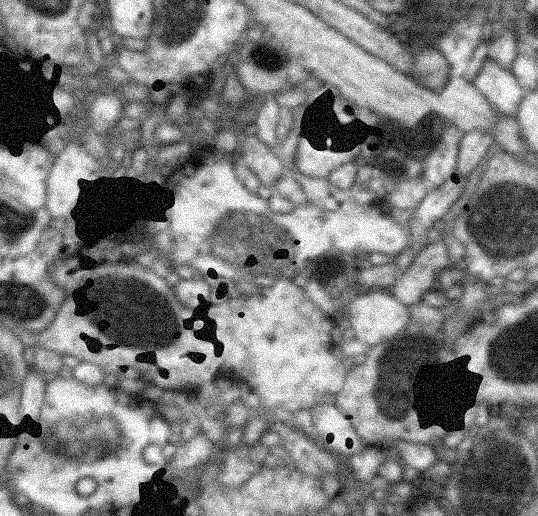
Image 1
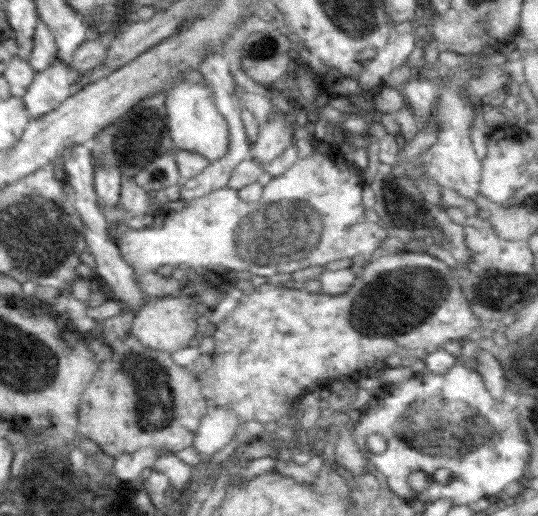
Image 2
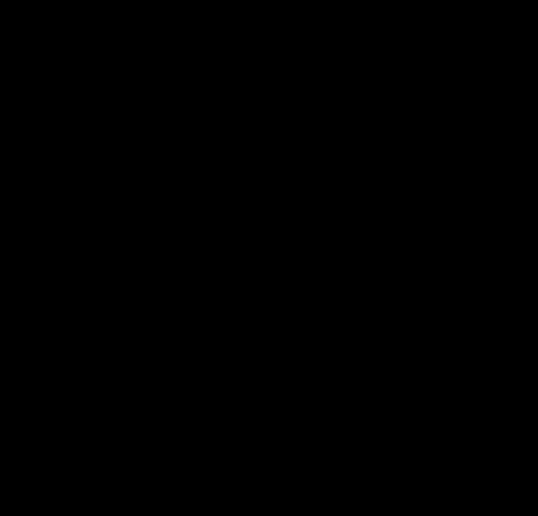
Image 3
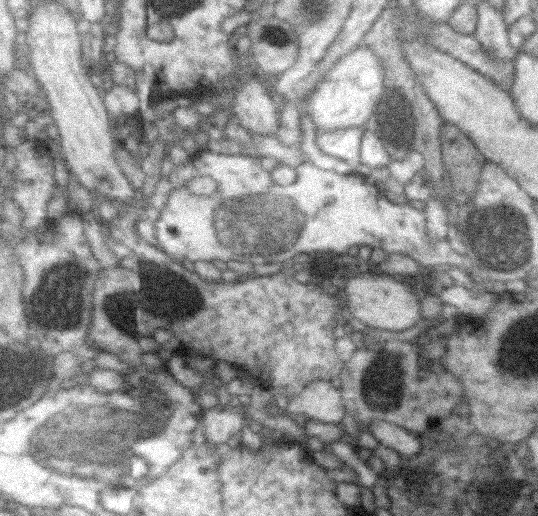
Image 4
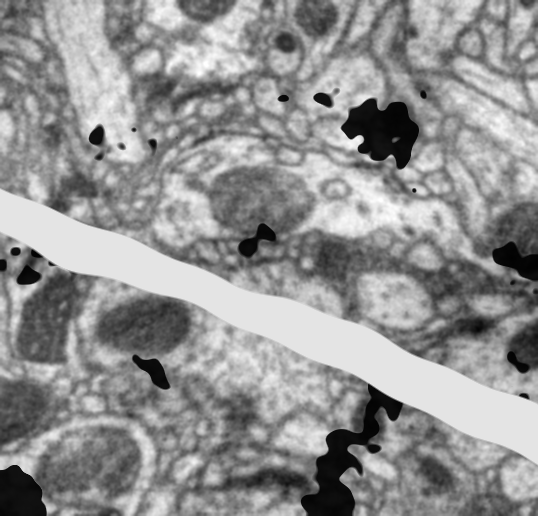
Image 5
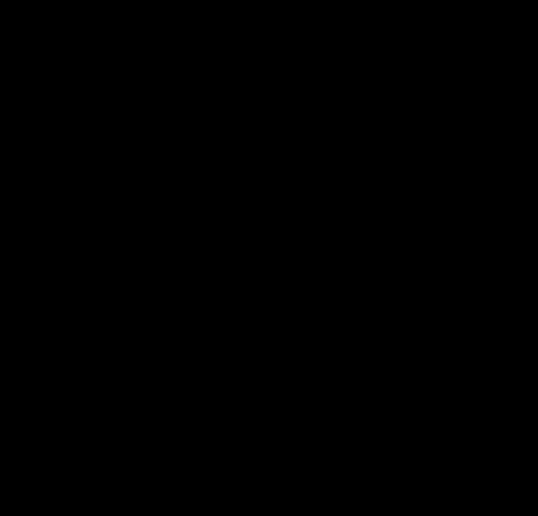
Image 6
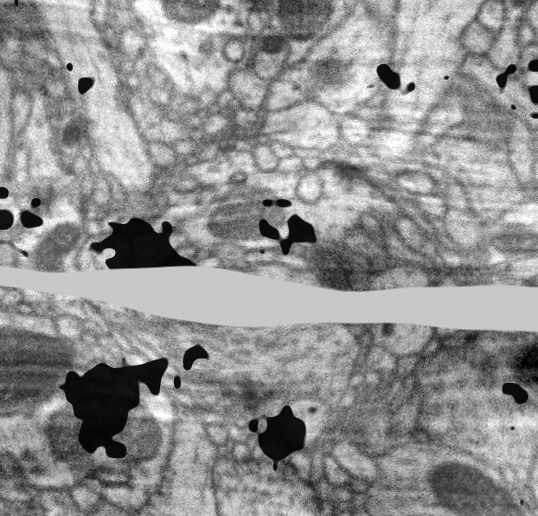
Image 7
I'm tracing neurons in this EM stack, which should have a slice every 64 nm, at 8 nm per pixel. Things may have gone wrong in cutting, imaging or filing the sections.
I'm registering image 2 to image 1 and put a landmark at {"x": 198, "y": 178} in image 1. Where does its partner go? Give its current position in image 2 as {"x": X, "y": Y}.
{"x": 330, "y": 167}

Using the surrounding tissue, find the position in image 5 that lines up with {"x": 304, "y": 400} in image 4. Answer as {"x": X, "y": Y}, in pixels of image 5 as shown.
{"x": 291, "y": 439}

